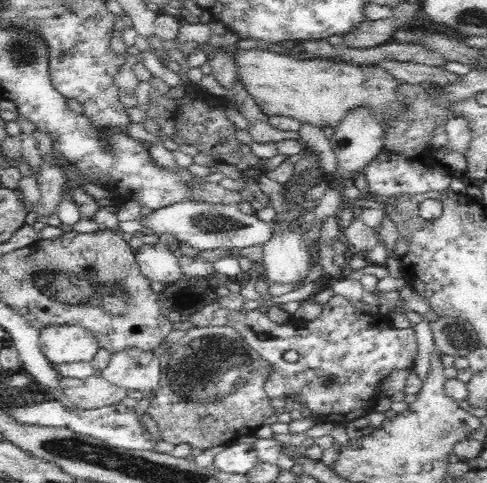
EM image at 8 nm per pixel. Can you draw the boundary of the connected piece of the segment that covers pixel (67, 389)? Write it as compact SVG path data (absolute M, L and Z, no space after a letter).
M100 373L85 379L61 377L60 385L67 400L82 411L119 404L127 396L126 390L117 388Z

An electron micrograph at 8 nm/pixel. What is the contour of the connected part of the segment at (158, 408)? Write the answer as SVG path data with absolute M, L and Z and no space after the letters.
M194 327L186 330L183 338L165 352L160 389L155 392L147 408L148 414L157 422L163 441L172 444L189 444L191 448L212 448L227 445L240 436L255 433L258 426L274 414L270 398L265 392L266 380L272 365L246 343L232 327Z

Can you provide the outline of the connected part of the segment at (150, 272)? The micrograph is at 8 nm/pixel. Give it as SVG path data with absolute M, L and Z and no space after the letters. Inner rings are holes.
M159 241L153 246L142 244L135 252L135 260L141 273L151 281L166 285L184 277L178 259L168 246Z

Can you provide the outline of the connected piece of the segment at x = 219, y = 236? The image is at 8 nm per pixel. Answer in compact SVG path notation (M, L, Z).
M176 203L159 208L158 211L144 213L138 219L150 233L156 236L172 234L178 241L188 243L199 251L263 246L272 236L272 221L265 222L257 215L244 214L240 207L233 203Z

